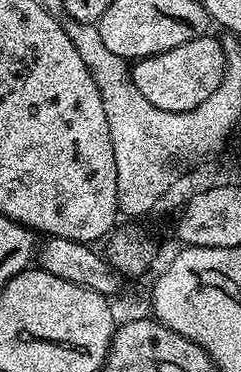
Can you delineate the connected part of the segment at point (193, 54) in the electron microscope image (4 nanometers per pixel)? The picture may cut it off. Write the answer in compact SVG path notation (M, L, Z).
M213 35L196 37L191 43L179 43L179 47L171 47L171 51L156 53L153 57L142 57L131 65L131 76L135 87L139 87L139 95L147 99L147 103L159 107L159 111L182 113L191 111L191 107L199 107L203 99L208 99L215 92L215 87L225 74L225 56L220 40Z

